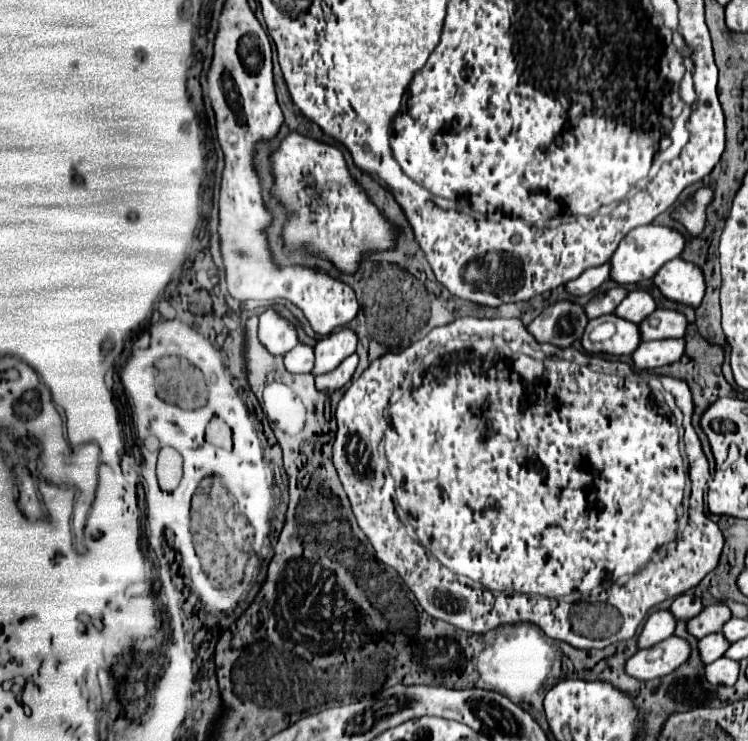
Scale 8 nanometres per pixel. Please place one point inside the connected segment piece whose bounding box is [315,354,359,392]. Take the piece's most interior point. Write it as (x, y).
(340, 376)

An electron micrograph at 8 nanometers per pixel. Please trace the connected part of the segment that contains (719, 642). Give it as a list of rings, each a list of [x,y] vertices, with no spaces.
[[[721,632],[709,634],[709,636],[701,638],[699,644],[697,644],[699,658],[701,658],[703,664],[711,664],[711,662],[715,662],[717,658],[721,658],[727,648],[729,648],[729,642],[721,636]]]

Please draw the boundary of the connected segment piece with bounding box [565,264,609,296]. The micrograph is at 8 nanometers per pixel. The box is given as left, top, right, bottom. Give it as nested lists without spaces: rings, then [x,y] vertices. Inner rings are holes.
[[[609,264],[597,266],[597,268],[587,268],[577,280],[571,280],[565,284],[565,290],[571,296],[585,296],[599,288],[603,282],[609,280]]]

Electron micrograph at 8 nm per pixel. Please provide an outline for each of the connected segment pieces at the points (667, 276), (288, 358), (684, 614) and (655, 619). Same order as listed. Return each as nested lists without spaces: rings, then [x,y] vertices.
[[[681,258],[663,264],[653,276],[653,284],[667,300],[691,308],[697,308],[705,294],[705,280],[701,268]]]
[[[297,344],[293,350],[289,350],[283,356],[283,364],[287,368],[287,372],[291,374],[299,374],[299,372],[311,372],[313,368],[313,348],[305,346],[305,344]]]
[[[681,594],[673,600],[669,612],[677,618],[677,620],[689,620],[693,616],[697,616],[701,612],[703,604],[701,604],[701,598],[699,596],[693,596],[693,594]]]
[[[657,610],[647,618],[647,622],[645,622],[645,626],[637,638],[637,648],[639,650],[651,648],[657,642],[669,638],[673,634],[673,630],[675,630],[673,616],[669,616],[667,610]]]

